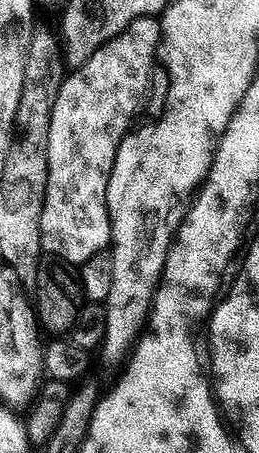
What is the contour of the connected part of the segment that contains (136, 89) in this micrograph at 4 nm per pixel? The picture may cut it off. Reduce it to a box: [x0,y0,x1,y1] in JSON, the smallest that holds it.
[41,17,162,264]

